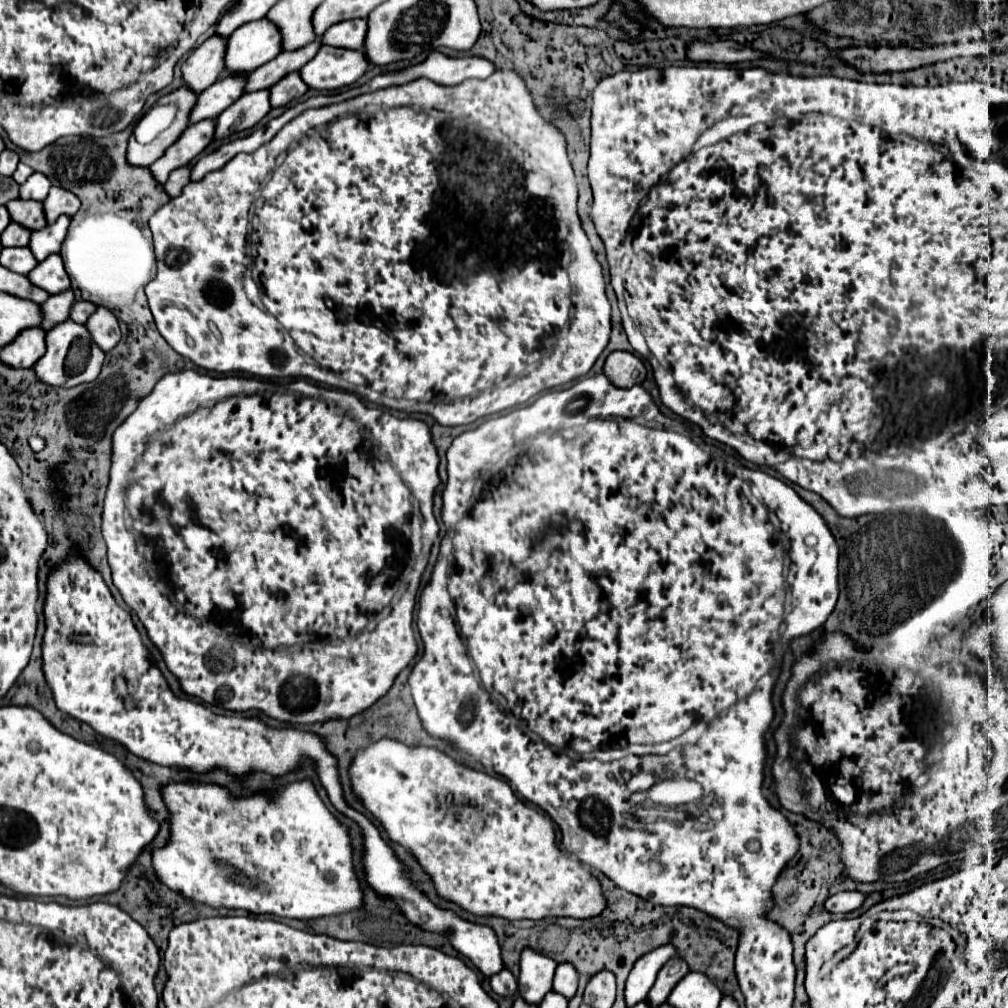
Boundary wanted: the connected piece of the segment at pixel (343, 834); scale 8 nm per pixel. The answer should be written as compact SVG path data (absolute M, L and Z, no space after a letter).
M310 781L286 785L274 801L264 795L232 799L224 787L210 783L170 783L162 789L162 795L170 807L172 837L164 849L154 851L152 863L158 879L172 891L212 907L246 909L256 915L272 913L294 919L346 913L362 905L362 891L352 871L348 829L324 807Z

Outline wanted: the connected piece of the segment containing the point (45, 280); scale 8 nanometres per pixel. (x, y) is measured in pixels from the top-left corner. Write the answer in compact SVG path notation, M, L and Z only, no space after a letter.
M60 255L48 257L46 261L38 263L28 273L28 279L30 279L32 285L44 289L50 295L58 295L58 293L64 293L64 291L70 289L70 279L68 279L68 273L62 265Z

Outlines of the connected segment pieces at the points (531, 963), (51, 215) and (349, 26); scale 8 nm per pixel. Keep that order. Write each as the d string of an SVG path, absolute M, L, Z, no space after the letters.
M524 949L520 959L520 977L518 977L518 993L530 1003L538 1005L544 995L552 989L556 961L542 953L534 953L532 949Z
M52 187L42 205L44 205L46 223L52 225L60 215L72 217L80 209L80 199L62 187Z
M354 19L344 21L338 25L332 25L322 37L322 45L332 45L340 49L362 49L362 37L366 37L366 19Z

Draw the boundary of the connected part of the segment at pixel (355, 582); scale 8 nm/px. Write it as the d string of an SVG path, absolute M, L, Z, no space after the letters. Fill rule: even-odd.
M186 369L186 371L176 371L176 373L164 375L164 377L154 385L152 393L146 395L146 397L138 403L138 409L136 409L132 415L128 415L128 419L114 431L110 481L108 481L108 489L106 489L106 497L104 497L104 511L102 511L102 535L104 535L104 541L106 541L106 549L108 549L106 553L108 553L108 565L110 565L110 569L112 569L112 581L114 581L114 585L116 585L116 589L120 591L124 603L138 615L138 619L140 619L142 625L146 627L146 633L148 633L150 641L152 641L152 643L158 647L158 651L162 653L168 671L170 671L172 675L176 675L176 679L180 681L180 689L182 689L186 695L198 697L198 699L202 699L204 703L214 705L214 707L222 707L222 709L236 711L236 713L260 711L260 713L266 713L266 715L272 717L272 719L278 719L278 721L290 723L290 725L314 725L314 723L326 723L326 721L332 721L332 719L350 719L350 717L354 717L354 715L366 711L370 705L374 705L380 697L384 697L384 695L390 691L390 687L392 687L394 679L398 677L398 673L410 665L410 661L416 657L416 651L418 651L418 645L416 645L416 639L414 639L414 631L412 631L412 611L414 611L416 591L418 591L418 585L420 585L420 575L422 575L424 569L426 569L430 547L432 547L432 543L436 541L438 531L440 531L438 521L436 521L436 517L434 517L434 491L436 491L436 487L440 485L440 477L438 477L440 457L438 457L436 445L432 443L430 427L428 427L424 421L418 421L418 419L398 419L398 417L394 417L394 415L390 415L390 413L386 413L386 411L382 411L382 409L370 409L370 407L366 407L366 405L364 405L356 395L352 395L352 393L338 391L338 389L328 389L328 391L322 389L322 387L318 387L318 385L314 385L314 383L308 383L308 381L270 383L270 381L246 379L246 377L210 377L210 375L198 373L198 371L194 371L194 369ZM142 509L146 509L148 515L150 515L150 523L146 523L146 525L148 525L148 527L146 527L146 535L150 535L150 537L152 537L152 535L156 535L156 537L170 537L170 547L168 547L168 549L170 549L168 554L170 562L170 581L172 582L172 585L174 585L174 599L176 599L182 607L174 607L174 605L172 605L172 601L170 601L170 592L171 597L173 592L164 578L161 578L161 576L156 578L150 577L147 563L143 556L138 555L138 551L136 551L136 535L134 535L134 531L130 531L130 529L126 527L126 515L132 513L132 511L138 511L138 513L140 513ZM404 571L406 571L406 577L408 577L408 573L410 573L412 579L406 583L406 589L404 589L402 599L400 599L398 603L392 605L392 611L390 611L388 617L380 619L380 621L374 625L372 631L366 631L368 623L374 621L372 617L374 617L376 613L380 613L386 605L390 605L388 595L390 595L394 589L398 589L398 587L396 587L396 581L400 579L400 575L402 575ZM226 595L228 595L228 597L234 597L234 599L242 605L242 611L240 611L242 625L248 629L248 635L252 637L252 641L254 641L254 639L260 641L260 647L258 647L258 649L252 651L252 647L248 649L248 647L246 647L244 643L240 643L240 641L238 641L238 643L232 641L230 645L216 645L216 631L212 631L210 625L202 621L202 615L200 615L200 617L194 615L194 609L198 609L200 613L202 613L202 611L214 611L214 609L226 609L226 605L224 605L224 597L226 597Z

